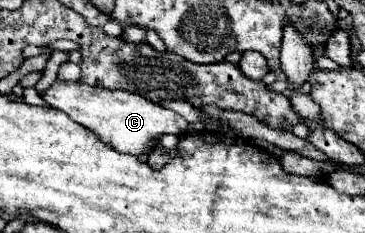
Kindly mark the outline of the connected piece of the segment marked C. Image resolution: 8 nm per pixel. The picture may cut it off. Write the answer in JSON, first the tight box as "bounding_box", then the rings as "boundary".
{"bounding_box":[40,80,188,156],"boundary":[[[56,80],[48,90],[40,92],[40,96],[42,100],[46,100],[50,108],[66,112],[76,124],[94,132],[106,146],[124,154],[142,156],[152,146],[152,140],[156,140],[158,136],[162,134],[182,136],[188,132],[188,122],[180,114],[162,108],[142,98],[140,94],[124,90],[106,90],[106,88],[86,86],[82,82]]]}

